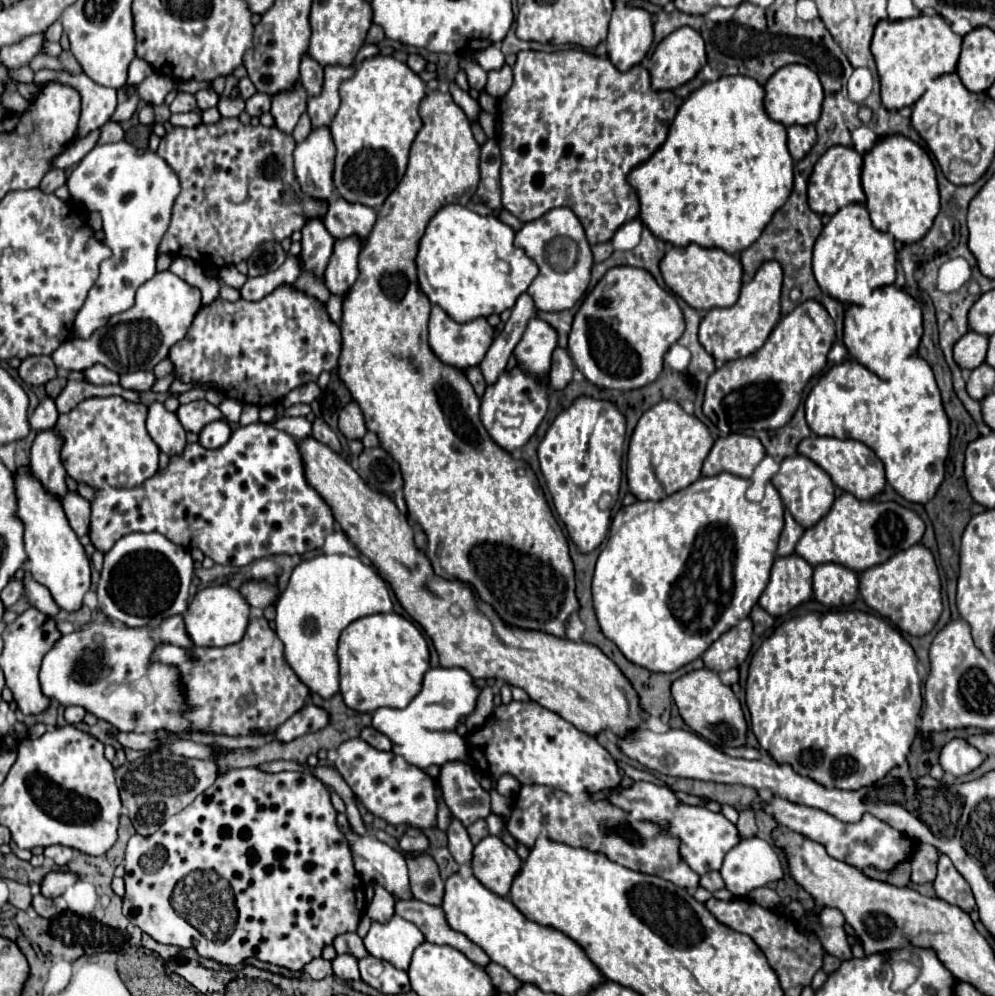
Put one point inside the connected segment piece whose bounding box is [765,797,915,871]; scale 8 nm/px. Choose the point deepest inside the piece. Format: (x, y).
(870, 842)

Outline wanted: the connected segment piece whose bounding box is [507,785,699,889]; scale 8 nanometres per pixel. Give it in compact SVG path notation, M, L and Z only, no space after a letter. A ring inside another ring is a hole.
M523 785L513 801L515 803L507 821L507 831L529 849L535 845L539 835L545 835L557 843L603 853L611 861L631 871L657 875L675 883L677 887L699 887L699 875L691 871L691 867L679 857L679 841L651 821L637 821L607 801L591 801L587 793L569 797L559 791L549 791L549 787L543 785Z

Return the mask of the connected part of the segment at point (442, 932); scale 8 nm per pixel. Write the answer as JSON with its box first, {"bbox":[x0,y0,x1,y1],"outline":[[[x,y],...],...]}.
{"bbox":[395,899,491,967],"outline":[[[409,899],[409,901],[397,901],[395,913],[399,917],[415,923],[429,943],[451,945],[451,947],[459,949],[467,959],[471,959],[473,963],[477,963],[481,967],[491,963],[491,959],[487,957],[487,953],[481,947],[477,947],[463,933],[457,933],[447,925],[441,907],[433,907],[433,905],[427,905],[423,901]]]}

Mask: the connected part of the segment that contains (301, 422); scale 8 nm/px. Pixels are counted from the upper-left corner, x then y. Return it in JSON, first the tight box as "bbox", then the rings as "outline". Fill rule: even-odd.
{"bbox":[271,417,311,439],"outline":[[[281,417],[277,421],[273,421],[271,425],[275,425],[277,429],[283,429],[287,433],[291,433],[295,439],[309,439],[311,437],[311,423],[305,417]]]}

